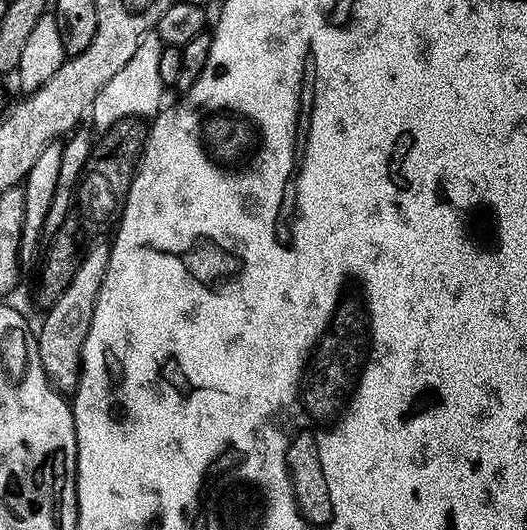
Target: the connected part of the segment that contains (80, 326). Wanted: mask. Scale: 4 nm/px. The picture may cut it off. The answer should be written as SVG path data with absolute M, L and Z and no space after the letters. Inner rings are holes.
M94 241L93 247L85 254L83 264L79 264L79 272L75 272L75 280L67 284L67 292L63 292L63 296L55 300L53 307L44 311L45 319L41 322L41 330L39 326L36 331L39 360L47 372L49 383L66 396L72 395L77 389L77 381L81 378L81 353L87 340L87 332L91 328L95 300L107 272L109 248L108 241Z

